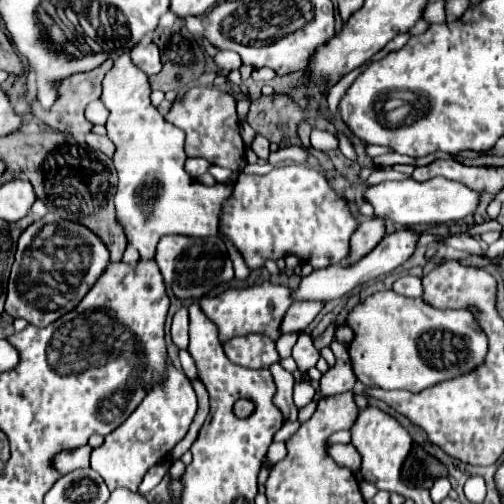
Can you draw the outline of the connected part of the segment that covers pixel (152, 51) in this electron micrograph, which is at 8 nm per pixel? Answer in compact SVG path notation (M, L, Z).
M154 42L134 46L130 56L132 56L132 62L136 62L136 66L140 66L148 76L158 74L160 68L162 68L162 64L160 64L160 50L158 50L158 46Z

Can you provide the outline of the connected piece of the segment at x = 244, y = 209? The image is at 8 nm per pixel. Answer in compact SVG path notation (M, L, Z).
M290 164L274 168L268 174L240 174L232 196L222 204L218 232L222 238L230 240L242 254L250 270L260 270L266 260L282 260L286 254L298 256L304 264L312 268L326 268L340 264L348 258L350 236L358 228L356 216L348 208L348 200L342 198L326 180L326 176L304 164Z

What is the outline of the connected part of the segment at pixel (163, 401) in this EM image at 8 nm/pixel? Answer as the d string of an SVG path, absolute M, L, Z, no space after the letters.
M168 360L166 378L152 386L152 390L130 414L130 418L112 434L108 434L100 448L92 450L90 466L104 478L110 490L128 488L136 492L144 474L154 464L164 460L164 456L168 456L172 448L184 438L196 414L196 408L196 392L192 390L190 380L182 374L182 370L174 368L172 360Z

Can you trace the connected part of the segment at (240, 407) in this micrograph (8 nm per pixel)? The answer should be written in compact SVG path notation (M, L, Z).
M238 400L238 402L234 404L234 414L236 414L238 418L247 418L254 412L255 408L256 406L254 406L252 400Z

